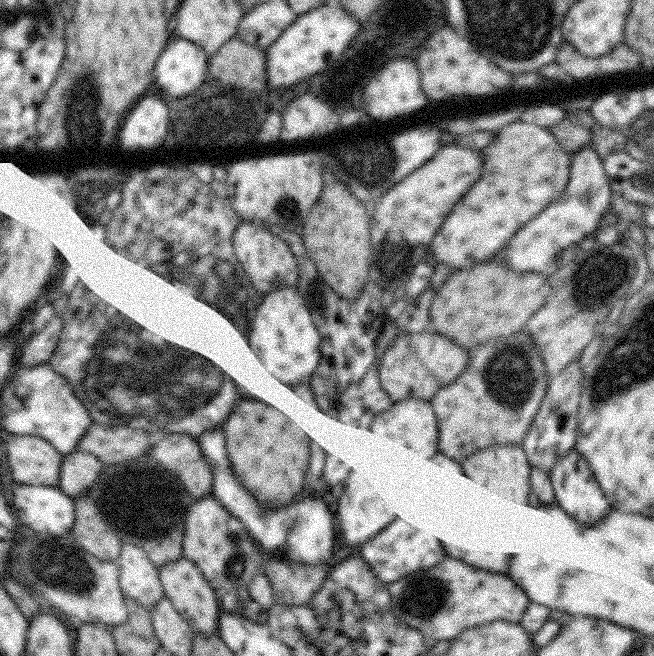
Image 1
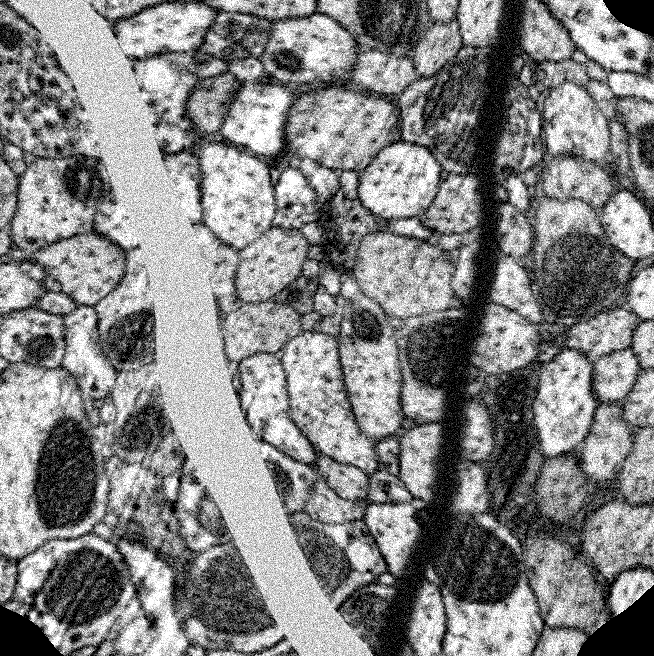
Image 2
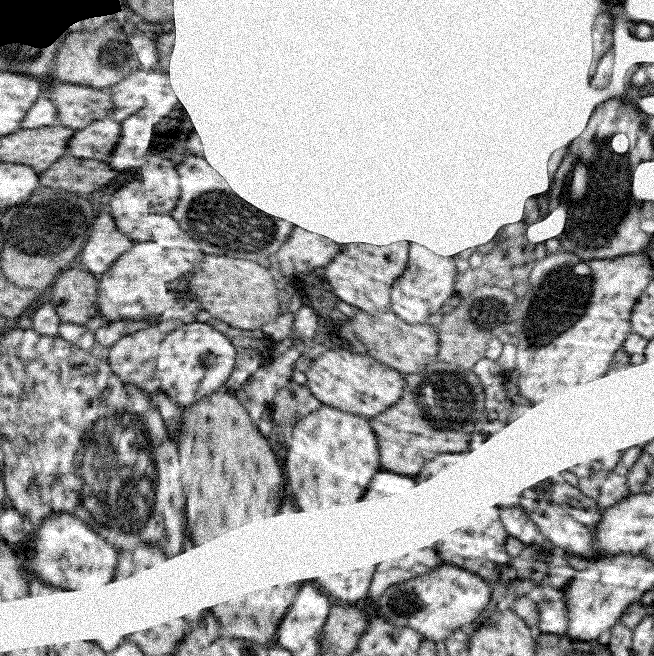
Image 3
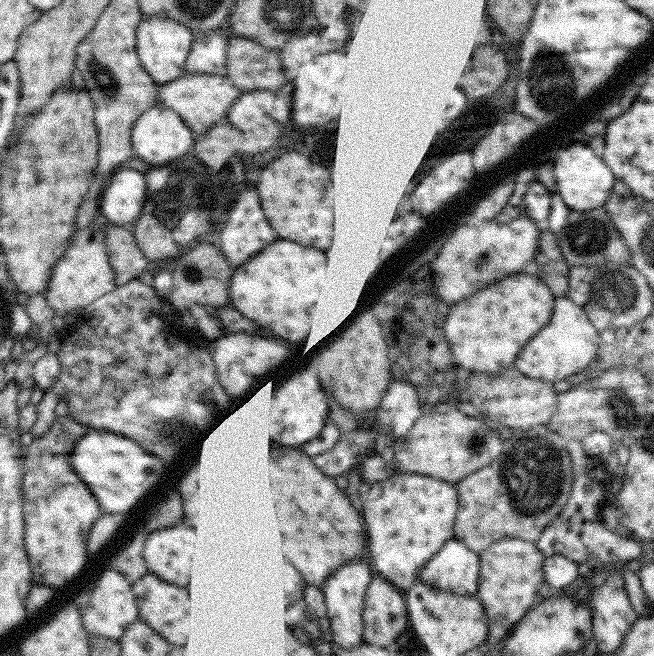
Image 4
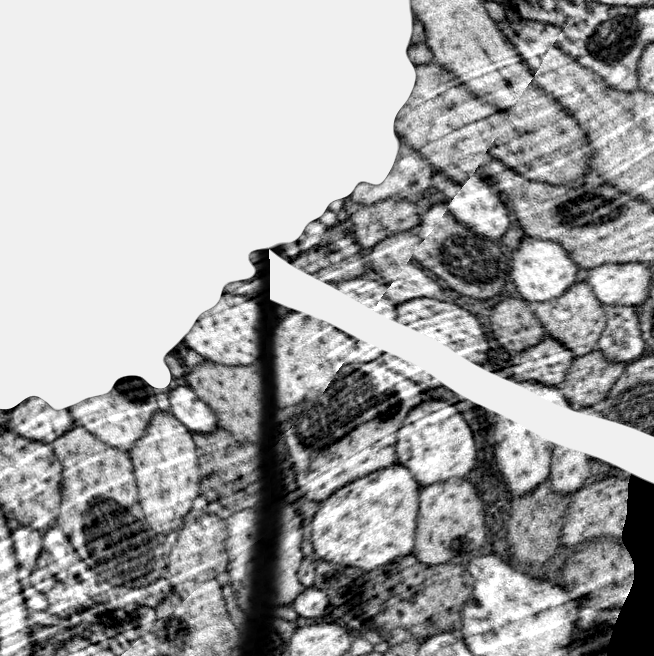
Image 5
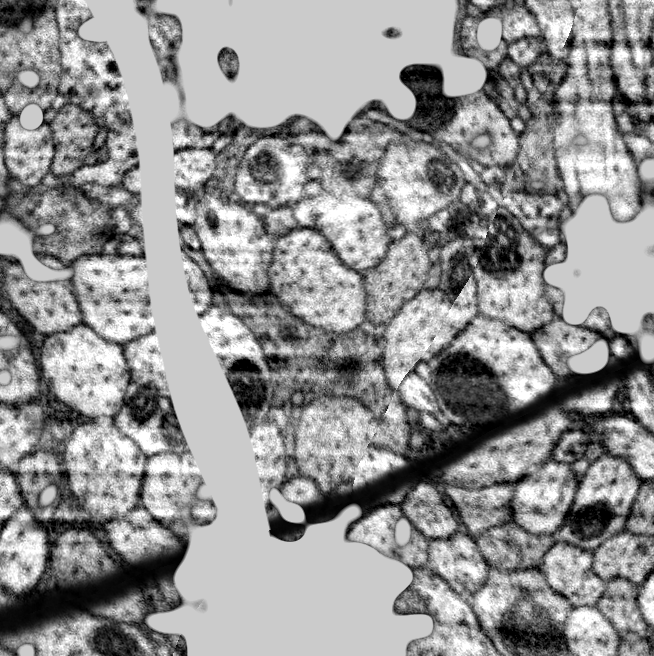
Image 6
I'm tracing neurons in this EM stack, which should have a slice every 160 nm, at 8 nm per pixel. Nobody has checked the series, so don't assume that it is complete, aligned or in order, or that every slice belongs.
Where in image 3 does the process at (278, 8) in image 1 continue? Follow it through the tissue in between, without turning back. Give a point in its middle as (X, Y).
(94, 142)

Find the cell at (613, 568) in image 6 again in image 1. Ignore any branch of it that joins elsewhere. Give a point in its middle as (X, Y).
(172, 633)

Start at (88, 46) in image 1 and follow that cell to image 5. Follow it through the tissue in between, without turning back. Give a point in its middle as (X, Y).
(527, 128)

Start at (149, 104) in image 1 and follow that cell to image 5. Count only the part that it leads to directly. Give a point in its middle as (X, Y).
(475, 204)

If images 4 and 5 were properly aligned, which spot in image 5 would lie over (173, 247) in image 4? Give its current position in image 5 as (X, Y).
(370, 231)

